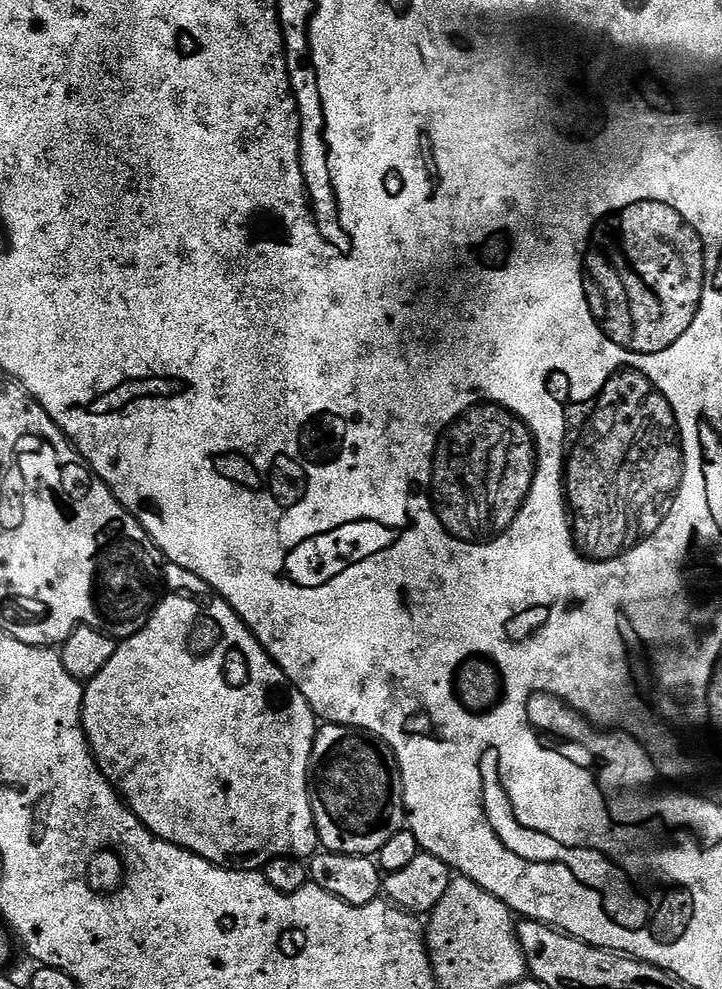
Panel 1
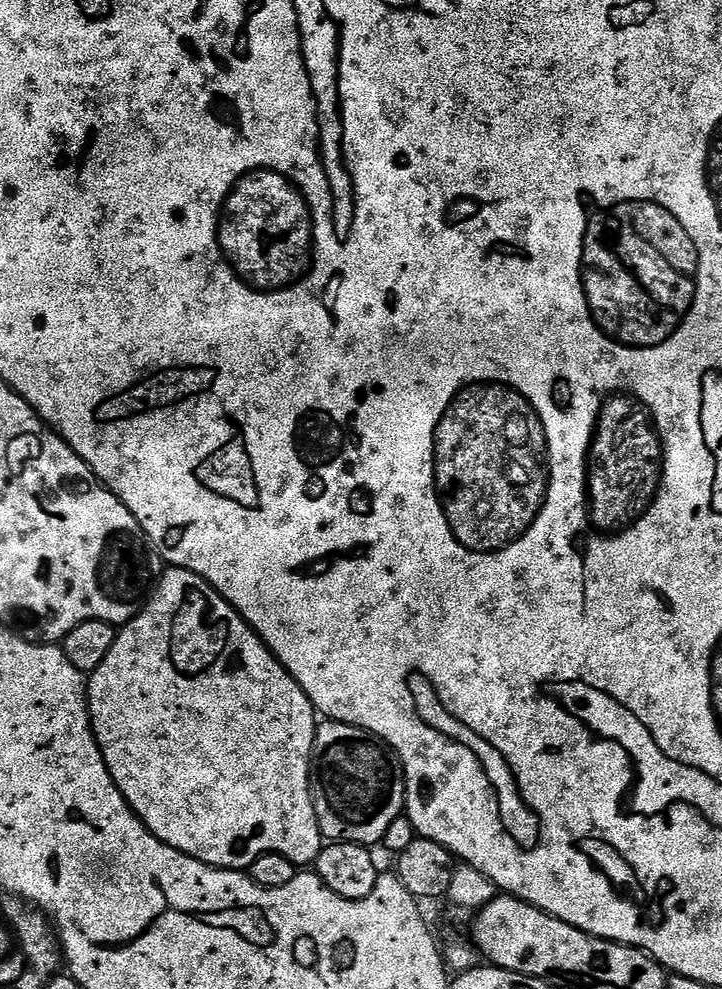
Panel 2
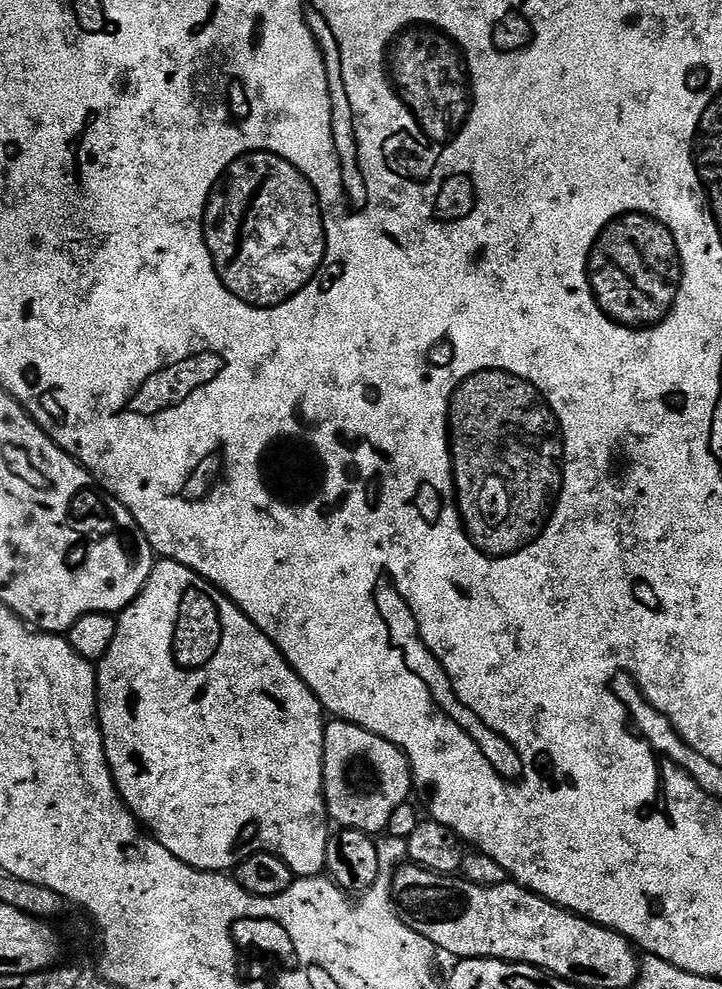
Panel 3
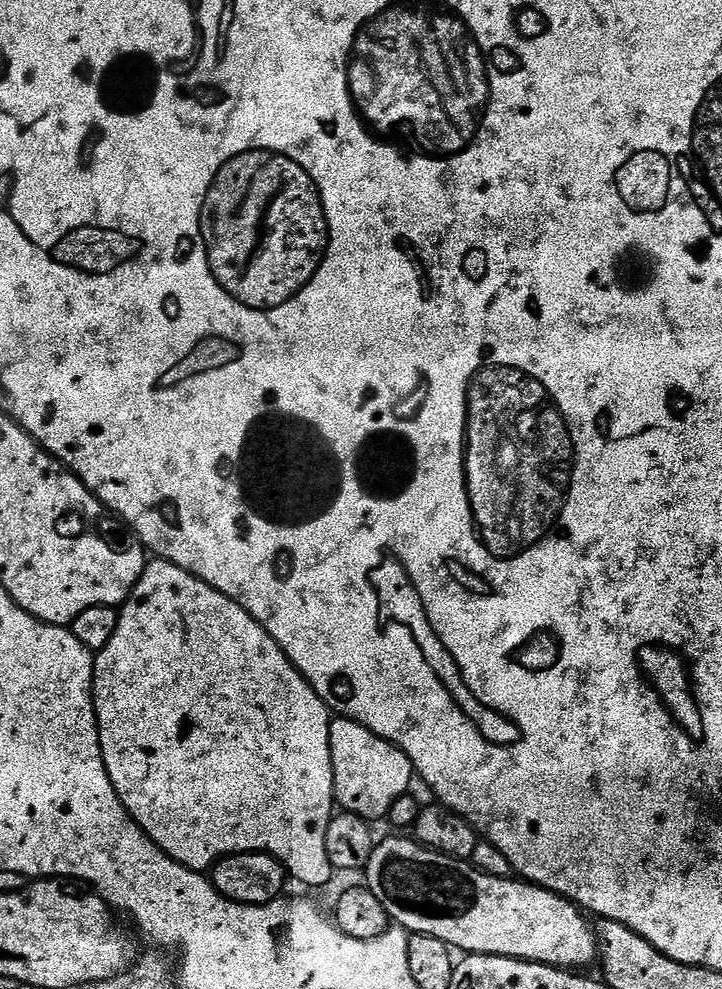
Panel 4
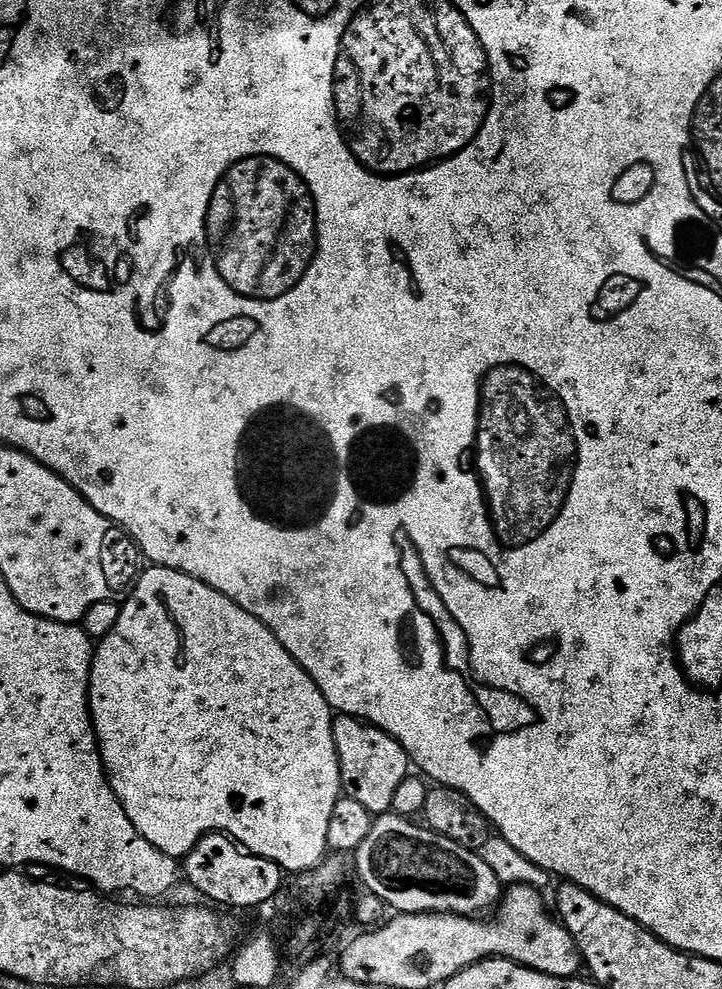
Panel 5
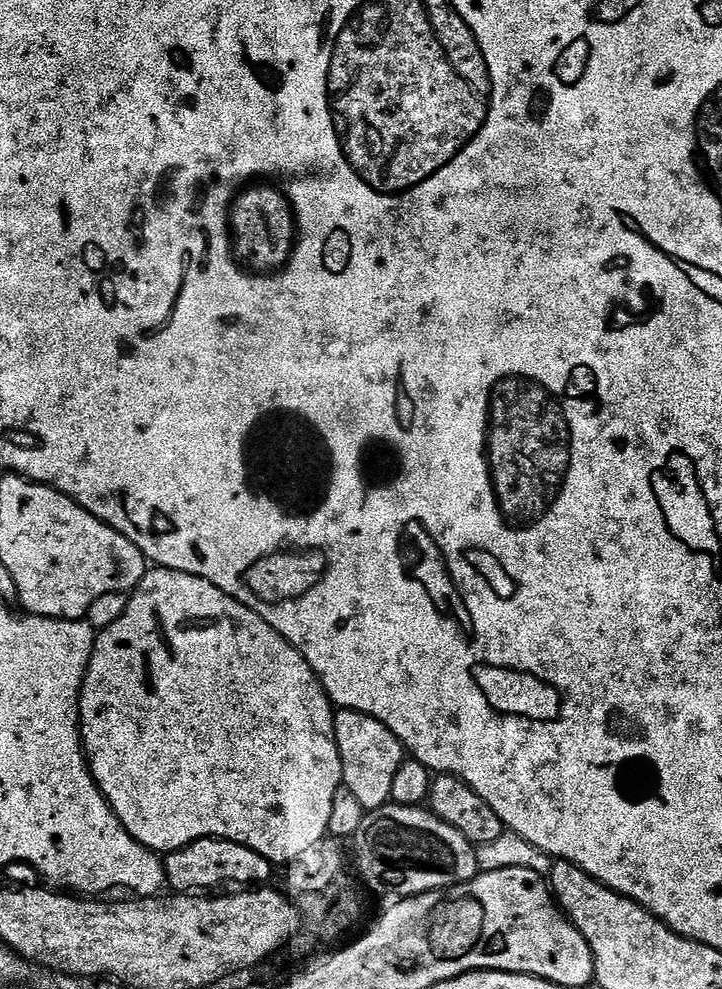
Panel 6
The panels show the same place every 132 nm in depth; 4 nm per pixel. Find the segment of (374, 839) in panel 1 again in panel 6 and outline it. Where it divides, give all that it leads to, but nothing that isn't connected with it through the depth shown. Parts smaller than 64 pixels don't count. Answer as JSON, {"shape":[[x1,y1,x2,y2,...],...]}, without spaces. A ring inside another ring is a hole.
{"shape":[[346,708,336,712,336,741,344,771,343,787,358,797,365,810,389,803,394,774,398,774,398,766,406,759,404,747,395,734,372,716]]}

